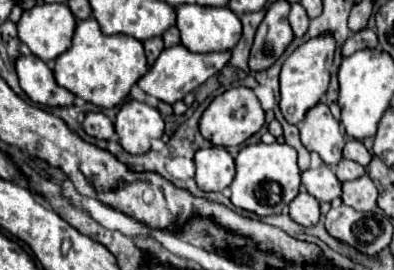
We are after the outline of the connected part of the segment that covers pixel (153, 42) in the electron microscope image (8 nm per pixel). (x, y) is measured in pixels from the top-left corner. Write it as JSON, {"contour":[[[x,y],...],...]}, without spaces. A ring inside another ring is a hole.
{"contour":[[[155,37],[155,39],[147,39],[147,41],[143,41],[143,47],[145,47],[145,53],[147,53],[147,63],[149,63],[149,65],[153,65],[153,63],[157,61],[157,57],[161,55],[161,51],[165,49],[161,37]]]}

